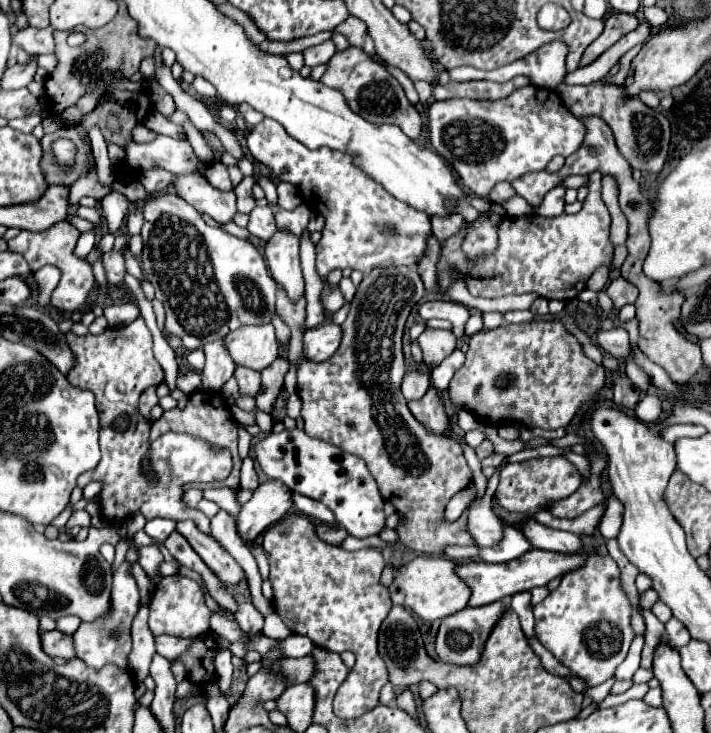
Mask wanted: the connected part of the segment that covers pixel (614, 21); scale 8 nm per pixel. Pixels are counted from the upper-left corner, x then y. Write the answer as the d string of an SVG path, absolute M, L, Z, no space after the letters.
M613 13L605 19L605 29L603 33L585 49L581 57L581 67L593 63L599 55L603 55L613 43L617 43L621 37L625 37L629 31L633 31L639 25L637 17L627 15L627 13Z

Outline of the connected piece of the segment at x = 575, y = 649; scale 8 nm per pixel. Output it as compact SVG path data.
M593 555L589 557L587 565L579 571L573 571L565 575L555 591L551 591L539 605L533 607L535 615L535 627L537 627L537 639L543 643L545 649L549 649L559 663L569 667L575 675L587 681L587 687L599 685L613 677L617 665L625 659L629 645L635 637L631 629L631 605L625 593L619 587L619 567L609 555Z

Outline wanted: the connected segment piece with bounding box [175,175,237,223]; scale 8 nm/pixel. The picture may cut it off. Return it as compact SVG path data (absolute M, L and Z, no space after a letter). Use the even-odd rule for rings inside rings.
M179 175L175 179L175 191L197 211L211 215L217 223L229 223L237 213L235 193L211 187L201 175Z

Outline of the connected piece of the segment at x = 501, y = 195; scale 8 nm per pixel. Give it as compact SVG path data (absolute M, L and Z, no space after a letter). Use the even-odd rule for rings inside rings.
M499 183L499 185L495 185L495 189L491 191L489 199L495 201L495 203L505 203L505 201L509 201L509 199L515 197L515 195L517 195L517 193L515 193L515 189L511 187L511 183Z

